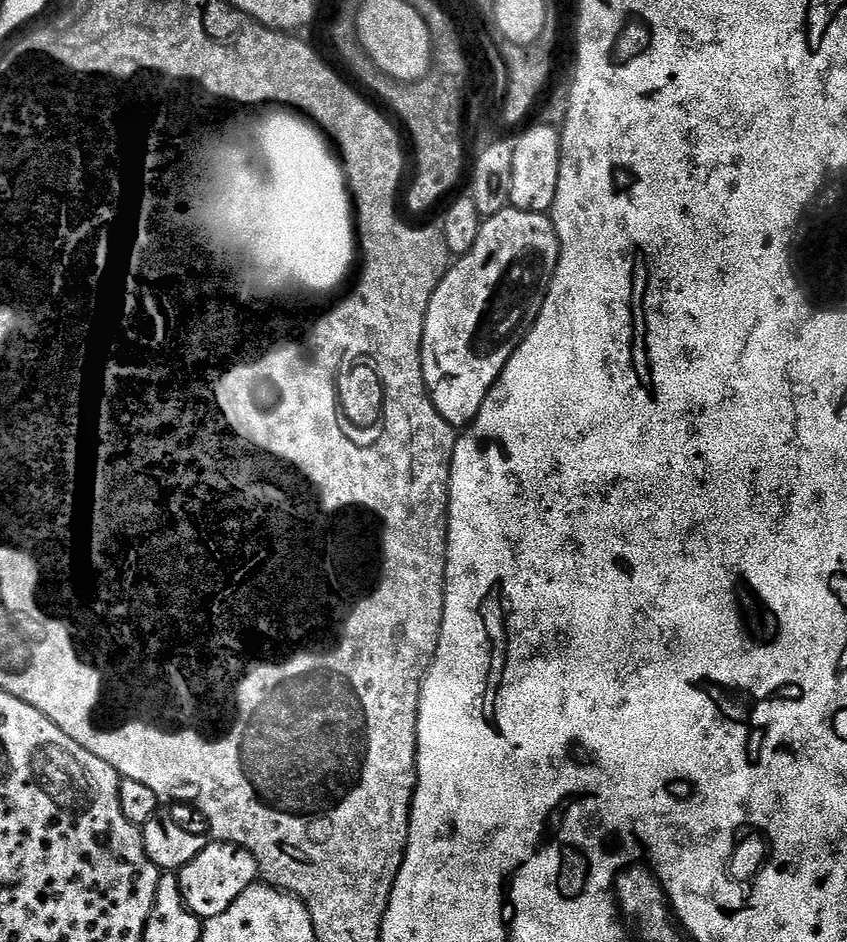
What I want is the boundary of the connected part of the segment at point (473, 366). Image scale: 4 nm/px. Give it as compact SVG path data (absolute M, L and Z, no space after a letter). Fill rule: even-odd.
M509 206L481 223L478 242L474 242L471 250L449 267L442 282L434 290L424 319L420 351L422 374L438 414L442 414L442 418L446 418L452 428L467 428L475 420L478 410L482 410L486 394L490 394L506 362L510 362L514 350L536 323L552 275L556 273L559 257L560 243L551 215Z

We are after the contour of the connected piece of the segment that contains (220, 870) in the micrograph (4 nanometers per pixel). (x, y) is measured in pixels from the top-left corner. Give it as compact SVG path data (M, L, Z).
M205 843L204 849L184 868L179 869L180 889L186 906L201 921L207 922L226 914L251 884L257 883L258 869L254 854L237 844Z

